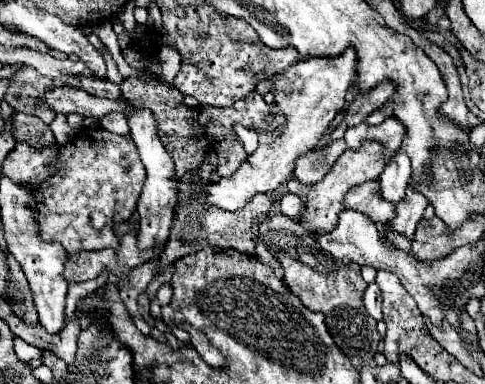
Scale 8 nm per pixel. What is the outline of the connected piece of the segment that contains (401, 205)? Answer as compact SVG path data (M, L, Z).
M408 186L404 200L396 204L398 214L392 222L388 222L388 226L400 234L406 234L412 240L416 224L422 220L426 206L428 206L428 198L422 192L418 192L416 188Z

